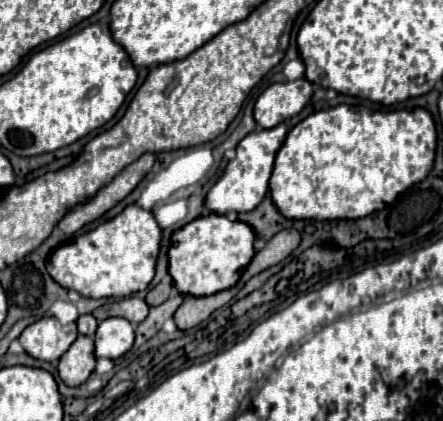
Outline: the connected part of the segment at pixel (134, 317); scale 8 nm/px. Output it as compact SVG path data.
M130 296L130 298L122 298L116 302L108 302L100 308L96 308L92 314L96 316L96 320L106 320L112 316L120 316L126 318L132 326L138 326L146 316L148 316L148 304L142 298Z

